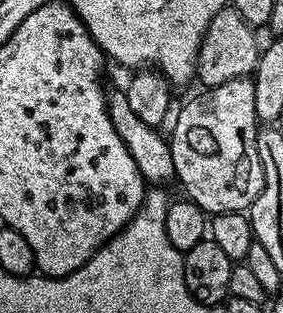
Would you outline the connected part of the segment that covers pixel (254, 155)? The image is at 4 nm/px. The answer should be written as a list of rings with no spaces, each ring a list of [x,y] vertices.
[[[253,78],[224,81],[224,85],[212,87],[201,92],[195,99],[190,99],[173,116],[174,128],[168,131],[168,142],[174,174],[188,199],[211,216],[225,211],[245,212],[256,201],[264,185],[264,169],[256,149],[260,130],[260,120],[256,117],[256,89]]]

